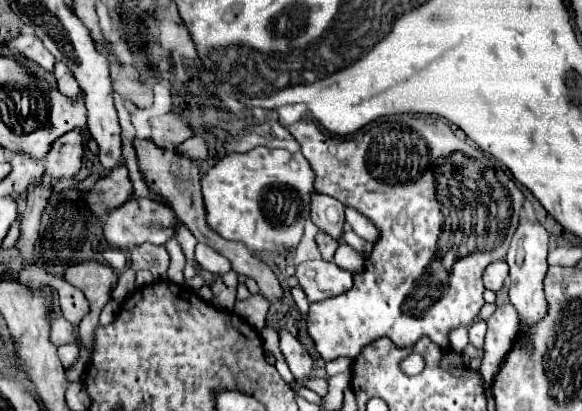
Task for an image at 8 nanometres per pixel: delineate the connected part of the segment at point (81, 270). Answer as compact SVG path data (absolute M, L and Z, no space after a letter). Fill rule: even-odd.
M87 260L87 262L79 262L75 266L65 268L63 278L69 284L73 284L75 288L79 288L85 294L85 298L89 300L89 304L91 304L91 312L79 324L83 344L91 352L91 348L89 348L91 346L91 332L97 328L99 312L109 302L111 292L117 286L117 274L107 264Z

